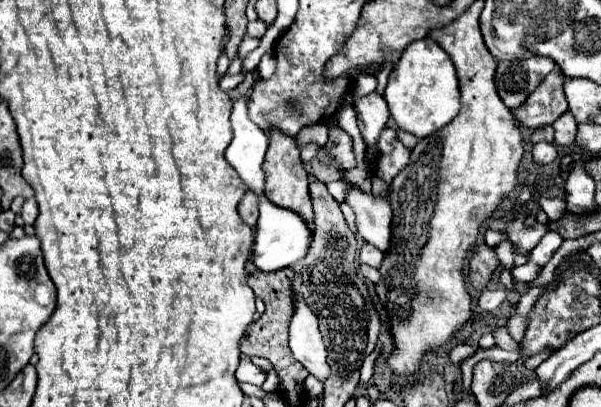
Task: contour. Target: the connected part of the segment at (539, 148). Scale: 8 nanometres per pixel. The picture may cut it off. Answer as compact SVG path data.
M542 141L533 146L532 156L534 161L545 165L553 162L558 157L558 152L553 143Z

